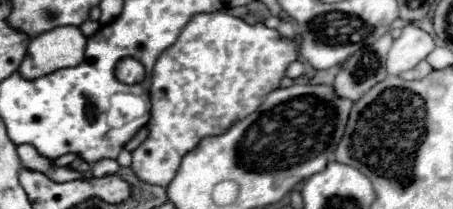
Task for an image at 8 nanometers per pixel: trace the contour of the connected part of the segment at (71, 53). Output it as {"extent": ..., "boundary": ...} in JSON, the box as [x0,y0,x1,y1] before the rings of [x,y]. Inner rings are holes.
{"extent":[20,25,86,79],"boundary":[[[64,25],[36,35],[28,43],[26,57],[20,65],[24,79],[36,79],[64,67],[76,67],[84,59],[86,37],[80,27]]]}

